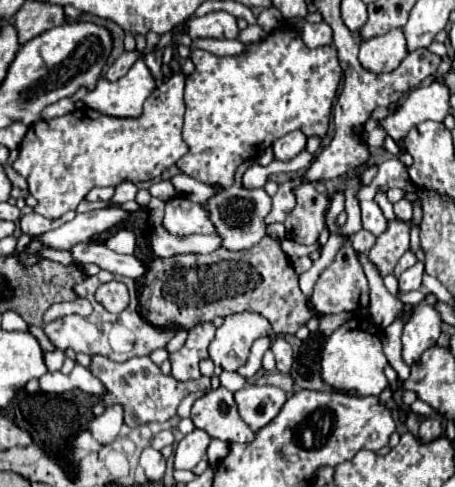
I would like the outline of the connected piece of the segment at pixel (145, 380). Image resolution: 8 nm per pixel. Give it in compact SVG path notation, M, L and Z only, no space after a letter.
M94 355L90 371L108 389L108 395L104 395L102 401L106 405L122 403L126 407L124 423L128 427L138 427L138 425L144 425L144 423L150 423L150 421L166 421L168 417L176 415L176 409L178 409L180 401L188 393L202 391L202 389L210 387L210 379L208 377L200 377L196 381L182 383L182 381L172 379L170 375L162 375L160 367L156 367L148 357L134 357L134 359L128 359L126 363L116 363L116 361L110 361L108 357Z

